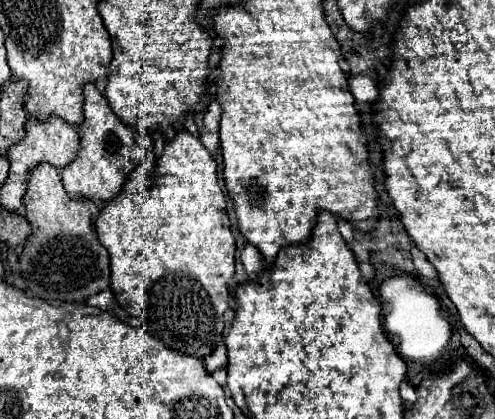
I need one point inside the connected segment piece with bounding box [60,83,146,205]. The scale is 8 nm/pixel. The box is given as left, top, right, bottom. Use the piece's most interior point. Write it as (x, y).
(109, 151)

